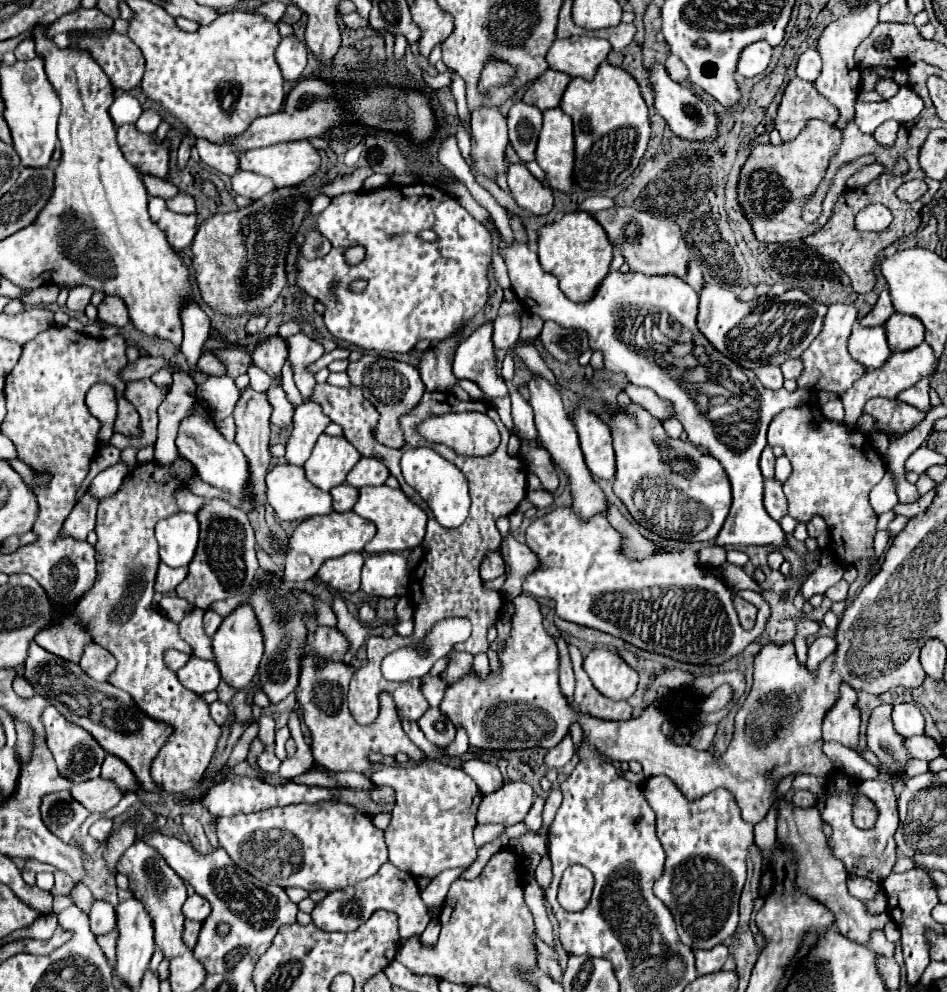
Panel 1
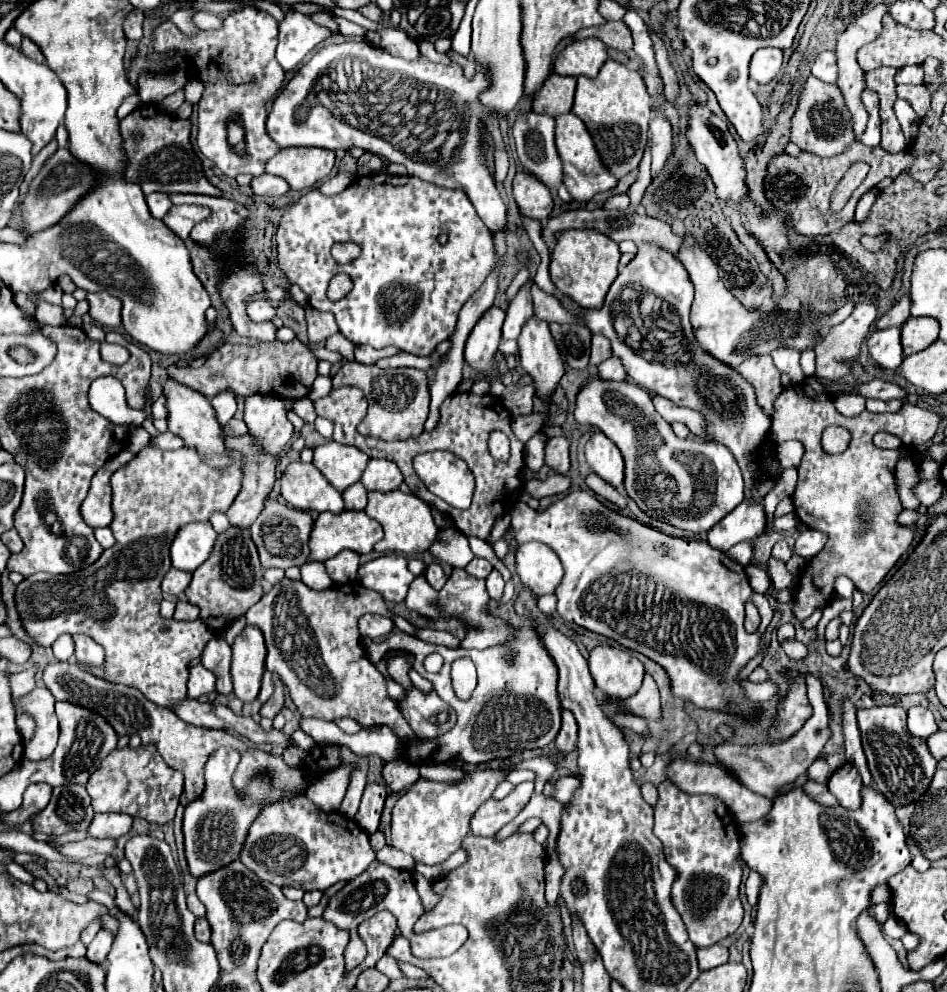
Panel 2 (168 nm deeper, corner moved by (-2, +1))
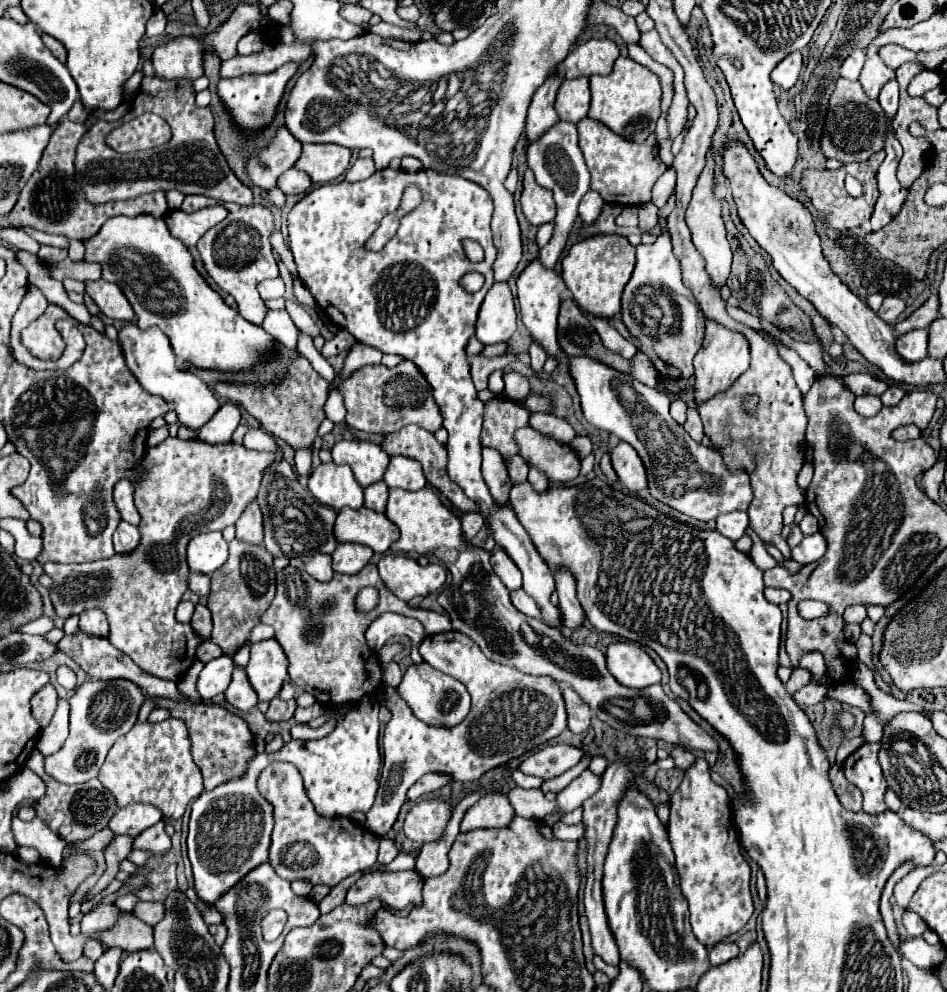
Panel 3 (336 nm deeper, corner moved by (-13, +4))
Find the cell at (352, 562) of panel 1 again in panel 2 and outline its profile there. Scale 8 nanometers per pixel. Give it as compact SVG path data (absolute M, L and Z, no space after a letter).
M340 551L332 559L328 559L324 565L334 585L354 583L358 567L360 567L360 555L354 551Z

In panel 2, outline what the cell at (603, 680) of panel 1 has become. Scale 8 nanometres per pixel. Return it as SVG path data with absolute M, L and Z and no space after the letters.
M608 645L594 647L590 651L588 665L596 687L604 695L610 695L614 699L628 699L642 685L642 663L622 649L614 649Z

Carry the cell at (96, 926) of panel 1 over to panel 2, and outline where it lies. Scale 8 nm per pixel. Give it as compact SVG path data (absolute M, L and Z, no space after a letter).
M100 929L98 935L94 937L94 941L88 945L86 957L88 957L90 961L94 961L94 963L104 963L106 955L108 955L108 951L110 951L112 941L114 941L114 935L112 935L110 931L106 931L106 929Z

